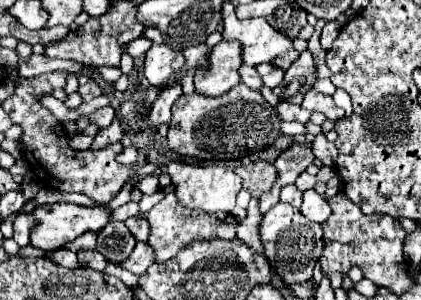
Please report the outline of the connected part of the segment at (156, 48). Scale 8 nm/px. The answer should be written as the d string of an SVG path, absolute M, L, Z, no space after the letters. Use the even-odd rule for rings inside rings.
M152 45L146 51L144 75L152 85L160 85L160 81L166 81L180 67L184 67L184 55L168 45Z

